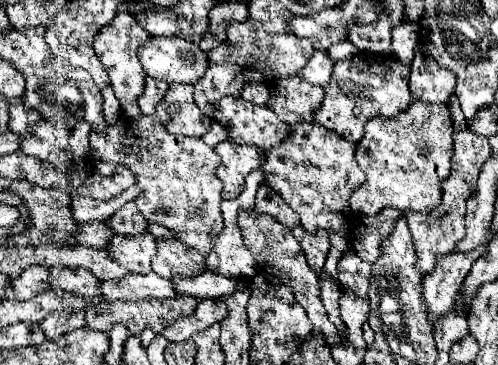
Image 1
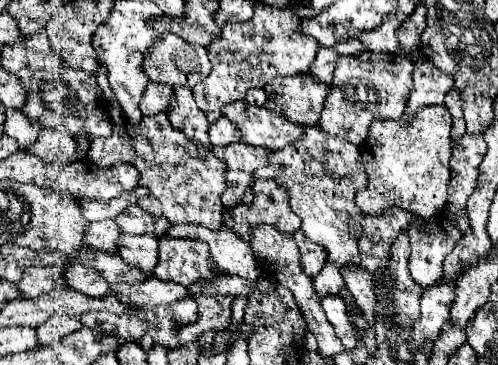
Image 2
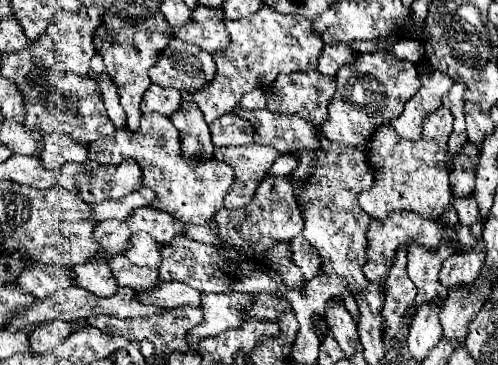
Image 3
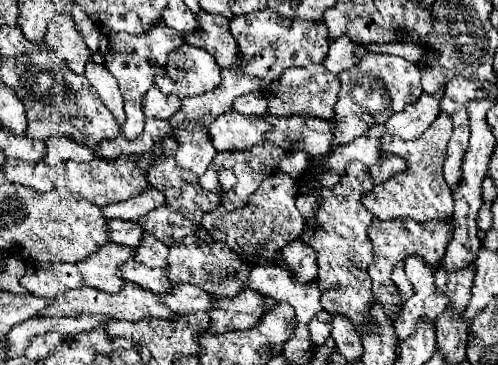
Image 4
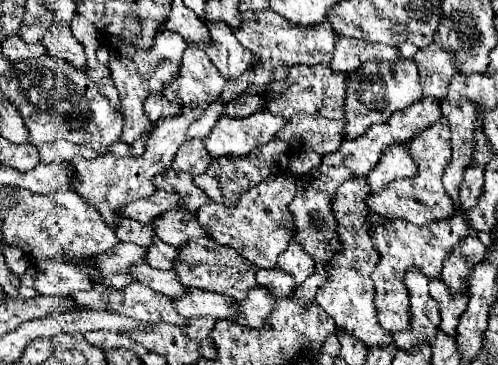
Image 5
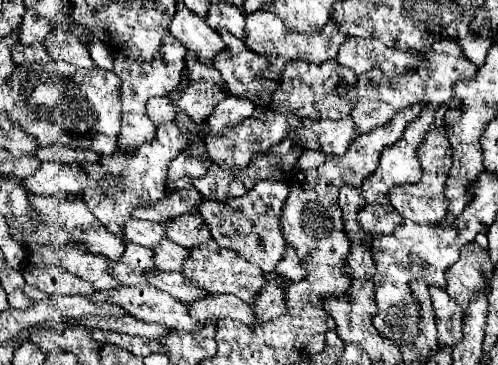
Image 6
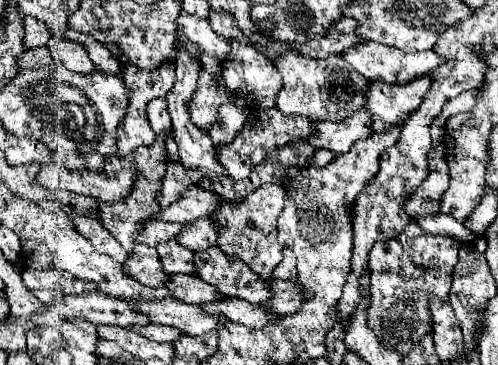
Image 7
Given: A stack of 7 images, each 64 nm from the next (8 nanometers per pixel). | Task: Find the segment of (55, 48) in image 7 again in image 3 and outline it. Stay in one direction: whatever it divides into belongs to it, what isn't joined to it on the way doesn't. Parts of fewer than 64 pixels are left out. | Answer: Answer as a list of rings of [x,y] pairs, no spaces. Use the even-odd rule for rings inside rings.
[[[82,6],[76,12],[58,10],[48,22],[46,34],[52,38],[58,58],[74,74],[90,72],[90,58],[96,54],[92,36],[102,24],[102,6]]]

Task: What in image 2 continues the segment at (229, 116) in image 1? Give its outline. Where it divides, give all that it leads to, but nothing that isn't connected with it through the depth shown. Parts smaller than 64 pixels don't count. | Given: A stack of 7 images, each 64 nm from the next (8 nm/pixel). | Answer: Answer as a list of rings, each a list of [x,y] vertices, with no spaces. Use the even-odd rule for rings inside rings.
[[[244,100],[224,104],[222,116],[236,124],[244,144],[262,146],[266,150],[284,148],[304,134],[302,126],[284,120],[284,116],[276,116],[276,112],[264,106],[244,106]]]

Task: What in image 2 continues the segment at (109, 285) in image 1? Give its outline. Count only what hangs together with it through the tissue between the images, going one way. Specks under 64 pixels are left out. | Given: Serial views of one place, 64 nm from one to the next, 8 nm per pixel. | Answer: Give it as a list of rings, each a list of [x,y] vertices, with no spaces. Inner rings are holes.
[[[156,276],[146,278],[144,282],[138,284],[116,284],[110,286],[110,294],[114,294],[116,298],[140,306],[140,308],[154,308],[154,306],[164,306],[164,304],[172,304],[176,300],[188,298],[188,290],[182,284],[172,284],[172,282],[164,282],[158,280]]]

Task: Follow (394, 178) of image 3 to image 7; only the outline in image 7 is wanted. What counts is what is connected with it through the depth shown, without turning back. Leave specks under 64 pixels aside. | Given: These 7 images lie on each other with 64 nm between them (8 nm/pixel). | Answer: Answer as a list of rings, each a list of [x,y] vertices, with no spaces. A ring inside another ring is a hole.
[[[432,146],[428,150],[428,176],[404,202],[404,212],[418,220],[424,216],[440,214],[440,198],[448,188],[448,162],[444,146]]]

